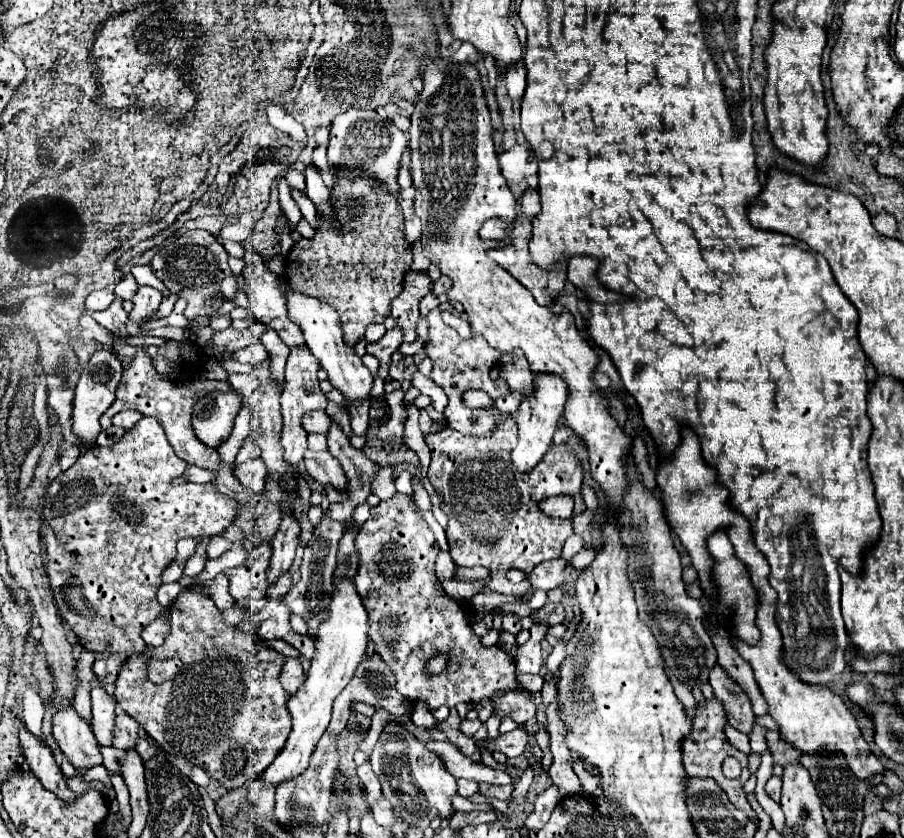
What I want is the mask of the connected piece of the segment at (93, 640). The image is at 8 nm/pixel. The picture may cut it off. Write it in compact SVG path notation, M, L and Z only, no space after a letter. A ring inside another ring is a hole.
M142 418L130 432L110 448L92 448L80 454L76 464L54 478L48 486L44 500L44 546L46 546L46 572L54 588L54 598L62 618L70 624L72 632L80 638L82 646L92 650L96 658L118 652L130 658L146 650L142 630L162 614L156 600L162 570L176 556L176 542L180 538L202 538L208 534L222 534L236 518L240 504L214 488L214 484L194 484L182 480L190 466L180 460L166 440L164 428L156 418ZM116 494L132 500L142 510L142 522L130 526L120 516L112 500Z

